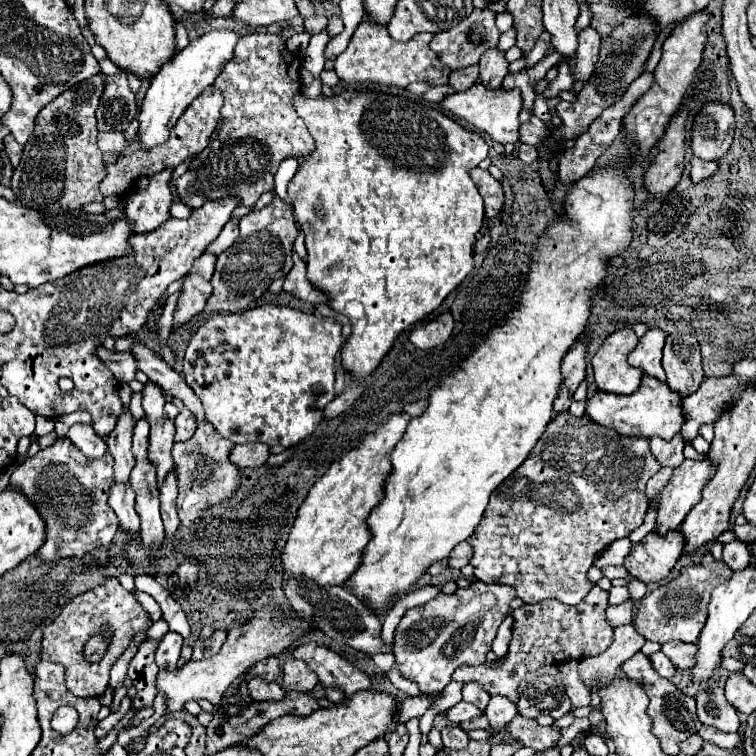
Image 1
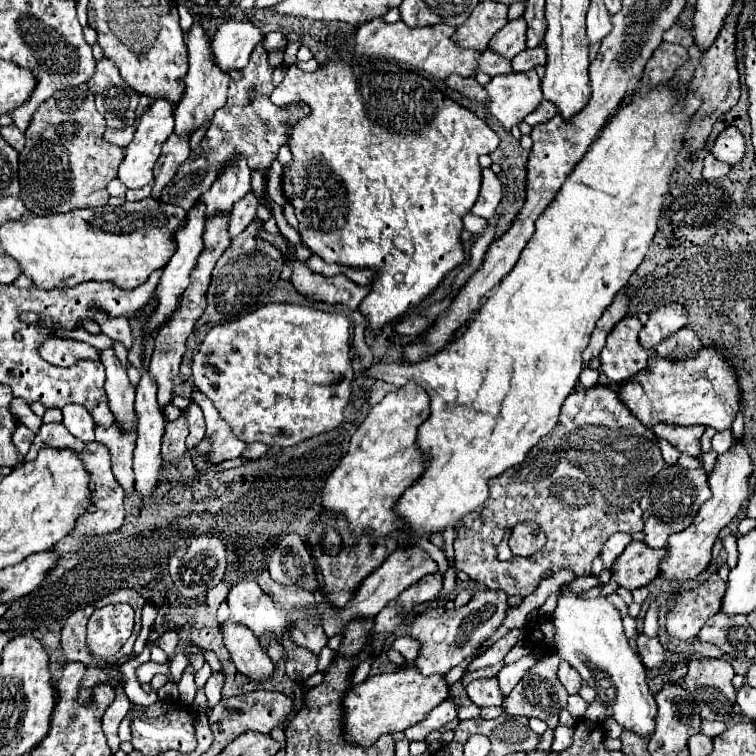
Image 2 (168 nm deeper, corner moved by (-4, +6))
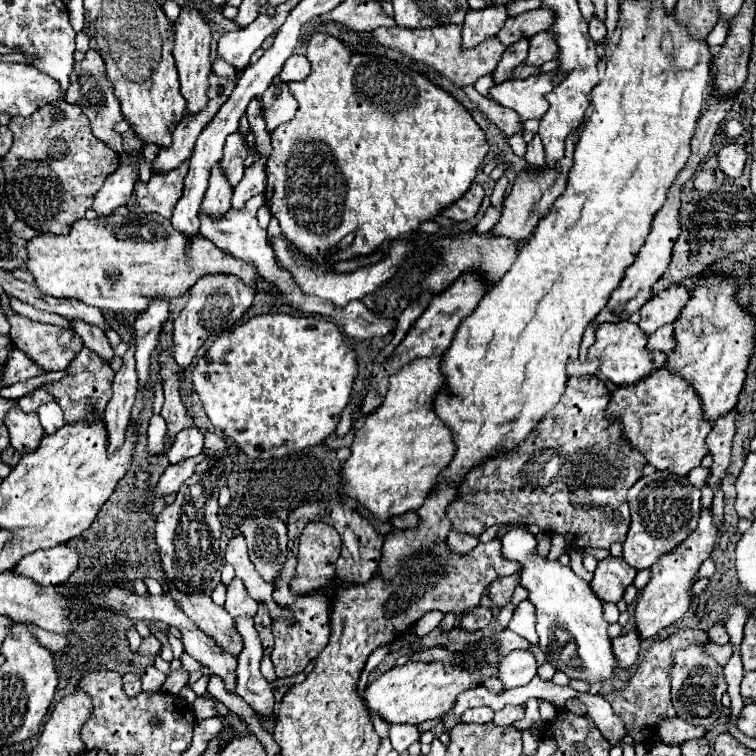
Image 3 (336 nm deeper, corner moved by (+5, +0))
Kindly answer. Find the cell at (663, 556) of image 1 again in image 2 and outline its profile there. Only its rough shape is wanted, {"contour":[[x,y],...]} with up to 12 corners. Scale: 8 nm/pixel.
{"contour":[[630,542],[612,564],[612,578],[626,590],[660,574],[666,550]]}

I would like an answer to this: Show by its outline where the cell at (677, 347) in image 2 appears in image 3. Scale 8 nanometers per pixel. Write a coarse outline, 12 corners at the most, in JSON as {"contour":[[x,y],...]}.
{"contour":[[672,324],[647,338],[651,351],[670,352],[676,346]]}

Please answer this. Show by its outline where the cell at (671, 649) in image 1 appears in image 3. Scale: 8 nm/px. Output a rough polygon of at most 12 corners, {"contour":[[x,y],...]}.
{"contour":[[711,644],[707,652],[721,664],[731,658],[733,646]]}

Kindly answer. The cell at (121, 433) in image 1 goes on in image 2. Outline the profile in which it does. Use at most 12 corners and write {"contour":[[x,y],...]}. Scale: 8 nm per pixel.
{"contour":[[112,348],[102,350],[106,394],[116,426],[132,430],[134,386]]}

